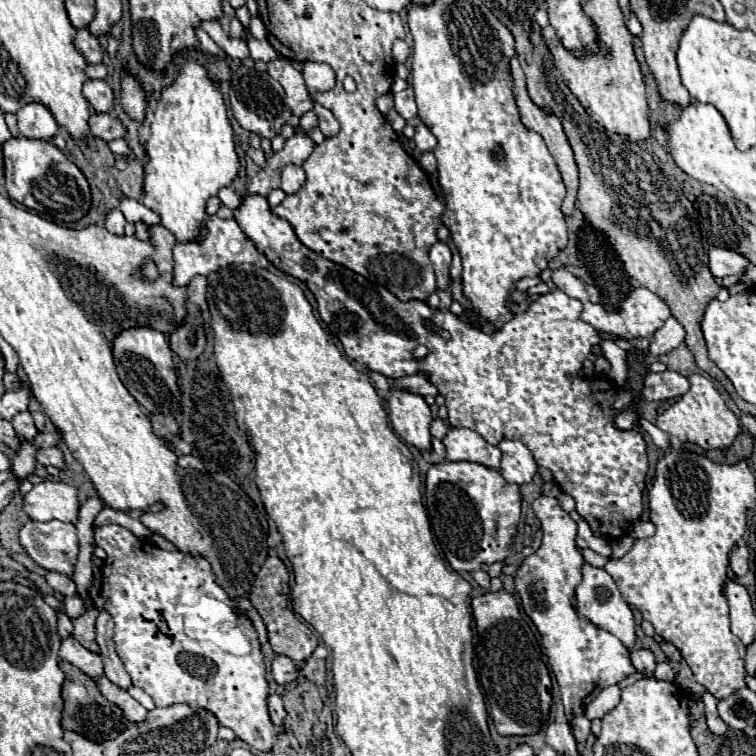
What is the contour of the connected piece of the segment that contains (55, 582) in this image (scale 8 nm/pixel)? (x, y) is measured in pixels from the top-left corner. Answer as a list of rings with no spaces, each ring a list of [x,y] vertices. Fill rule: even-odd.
[[[46,572],[46,582],[50,584],[50,588],[58,590],[62,596],[74,596],[76,594],[76,584],[70,576],[62,574],[62,572]]]

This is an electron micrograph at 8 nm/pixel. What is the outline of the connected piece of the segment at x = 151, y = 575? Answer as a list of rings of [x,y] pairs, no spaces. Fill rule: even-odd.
[[[118,524],[94,528],[94,540],[108,554],[102,566],[100,592],[106,600],[104,608],[116,624],[112,636],[116,654],[130,674],[132,684],[150,694],[156,706],[188,704],[190,708],[204,708],[216,716],[220,726],[230,728],[236,738],[256,750],[270,750],[276,742],[278,728],[270,722],[266,708],[268,682],[258,634],[250,618],[238,610],[238,604],[216,582],[210,562],[204,556],[164,552],[150,540],[142,540]]]

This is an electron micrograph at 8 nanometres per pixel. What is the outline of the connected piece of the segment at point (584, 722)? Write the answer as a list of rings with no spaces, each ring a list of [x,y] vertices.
[[[572,716],[569,723],[576,739],[578,749],[582,752],[586,744],[586,736],[590,733],[591,721],[588,720],[586,716]]]

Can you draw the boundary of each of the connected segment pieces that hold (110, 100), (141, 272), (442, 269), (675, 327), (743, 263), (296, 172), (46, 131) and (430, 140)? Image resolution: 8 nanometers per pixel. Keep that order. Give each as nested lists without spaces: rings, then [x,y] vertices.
[[[88,80],[84,84],[84,98],[96,112],[110,112],[114,108],[114,94],[104,80]]]
[[[148,260],[146,264],[142,264],[142,266],[138,268],[138,276],[142,276],[142,280],[148,282],[148,284],[156,282],[156,280],[160,278],[160,272],[158,272],[156,262],[154,262],[154,260]]]
[[[436,242],[432,244],[430,248],[430,262],[434,266],[434,272],[436,272],[436,284],[438,284],[438,290],[446,290],[448,284],[450,284],[450,276],[448,276],[448,268],[450,268],[450,262],[452,262],[452,254],[450,254],[450,248],[446,242]]]
[[[670,316],[666,320],[666,324],[654,332],[654,340],[650,344],[650,354],[652,356],[660,356],[660,354],[666,354],[674,348],[678,348],[686,338],[686,330],[684,326],[674,318]]]
[[[710,248],[708,258],[710,258],[708,268],[714,278],[726,278],[732,274],[738,274],[748,266],[748,260],[742,254],[736,254],[724,248]]]
[[[296,164],[284,166],[284,170],[282,170],[282,186],[280,188],[286,194],[296,194],[302,188],[304,182],[306,182],[306,174],[304,174],[302,166],[296,166]]]
[[[30,102],[28,106],[20,108],[16,112],[16,118],[18,118],[20,134],[26,138],[50,140],[58,130],[58,124],[52,112],[44,104],[38,104],[38,102]]]
[[[420,122],[420,124],[416,126],[414,142],[416,142],[416,150],[414,150],[414,154],[416,154],[416,156],[420,156],[422,152],[428,152],[428,150],[434,150],[434,146],[438,144],[436,136],[432,134],[432,130],[430,130],[424,122]]]

